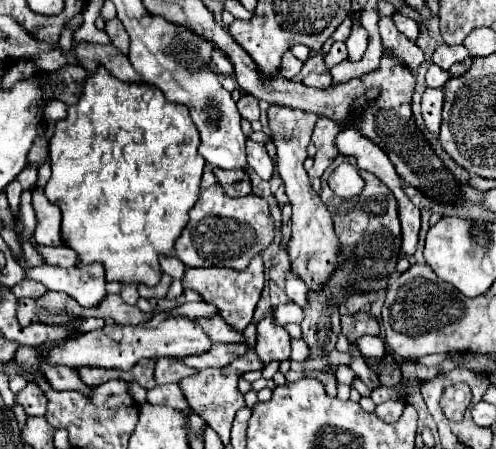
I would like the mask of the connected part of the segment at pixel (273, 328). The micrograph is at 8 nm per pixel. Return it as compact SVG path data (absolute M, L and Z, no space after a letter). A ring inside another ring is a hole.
M272 314L262 318L256 328L256 352L264 364L268 364L270 360L286 360L290 356L290 336L286 328L274 320Z

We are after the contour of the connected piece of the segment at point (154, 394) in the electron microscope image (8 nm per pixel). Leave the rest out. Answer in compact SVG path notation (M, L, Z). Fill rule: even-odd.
M178 384L154 386L152 390L148 390L146 400L148 400L148 404L154 404L154 406L160 404L160 406L170 406L170 408L178 408L178 410L188 408L188 402L182 396L182 390L178 388Z

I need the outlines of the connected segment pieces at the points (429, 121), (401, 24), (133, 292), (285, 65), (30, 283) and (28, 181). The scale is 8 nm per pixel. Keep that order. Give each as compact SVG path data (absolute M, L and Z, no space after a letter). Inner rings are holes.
M426 88L424 96L422 96L422 118L424 118L426 130L428 130L432 136L438 136L438 130L440 130L442 102L444 102L442 88L438 88L438 90Z
M394 12L394 24L396 24L396 28L398 28L408 40L414 40L414 42L418 40L420 28L418 28L418 24L416 24L414 20L410 20L410 18L406 18L406 16Z
M122 284L122 290L120 290L120 296L126 304L136 304L136 300L140 298L138 296L138 284Z
M286 52L286 54L282 56L282 66L280 66L282 76L294 78L300 70L302 70L302 62L300 62L292 52Z
M26 278L26 280L22 280L20 284L16 284L16 286L12 288L12 292L14 292L18 298L40 298L42 294L48 292L48 288L46 288L42 282L38 282L38 280Z
M28 166L28 168L24 168L24 170L18 174L16 180L22 184L24 190L32 190L32 188L36 186L36 174L38 174L38 170L32 168L32 166Z

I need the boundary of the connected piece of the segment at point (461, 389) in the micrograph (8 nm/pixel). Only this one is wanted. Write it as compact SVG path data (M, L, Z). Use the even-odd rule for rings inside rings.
M454 384L450 388L446 388L444 396L442 396L442 408L444 408L444 414L446 418L450 420L460 420L470 404L470 388L468 384Z

